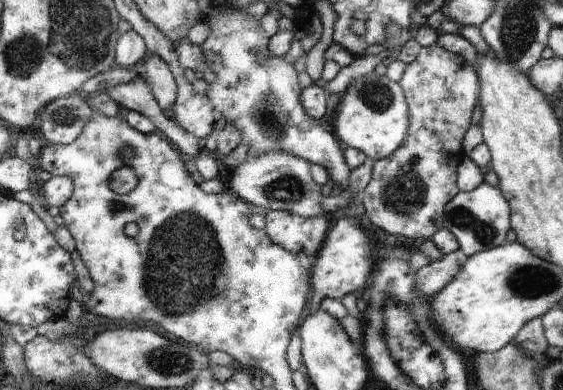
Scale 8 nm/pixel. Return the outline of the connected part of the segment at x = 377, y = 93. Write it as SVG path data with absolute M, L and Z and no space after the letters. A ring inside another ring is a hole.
M371 71L363 77L357 77L340 96L336 107L335 132L345 147L363 151L373 162L389 158L402 148L409 129L409 109L398 82Z

